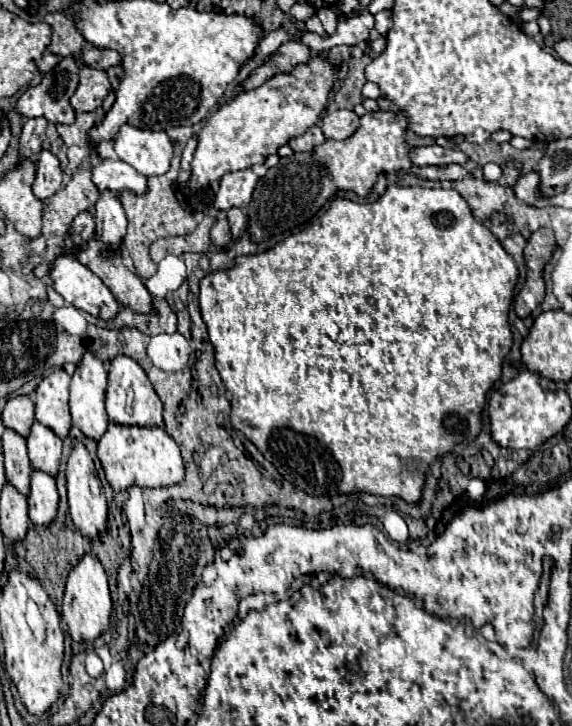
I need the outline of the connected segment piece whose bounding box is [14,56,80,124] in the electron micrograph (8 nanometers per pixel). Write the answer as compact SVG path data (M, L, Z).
M68 56L62 58L62 62L52 68L50 72L44 74L42 82L34 88L28 88L16 102L16 112L26 116L26 118L40 118L44 116L48 122L52 124L74 124L74 108L70 106L70 96L74 94L76 86L78 86L78 72L80 72L80 64L76 56Z

